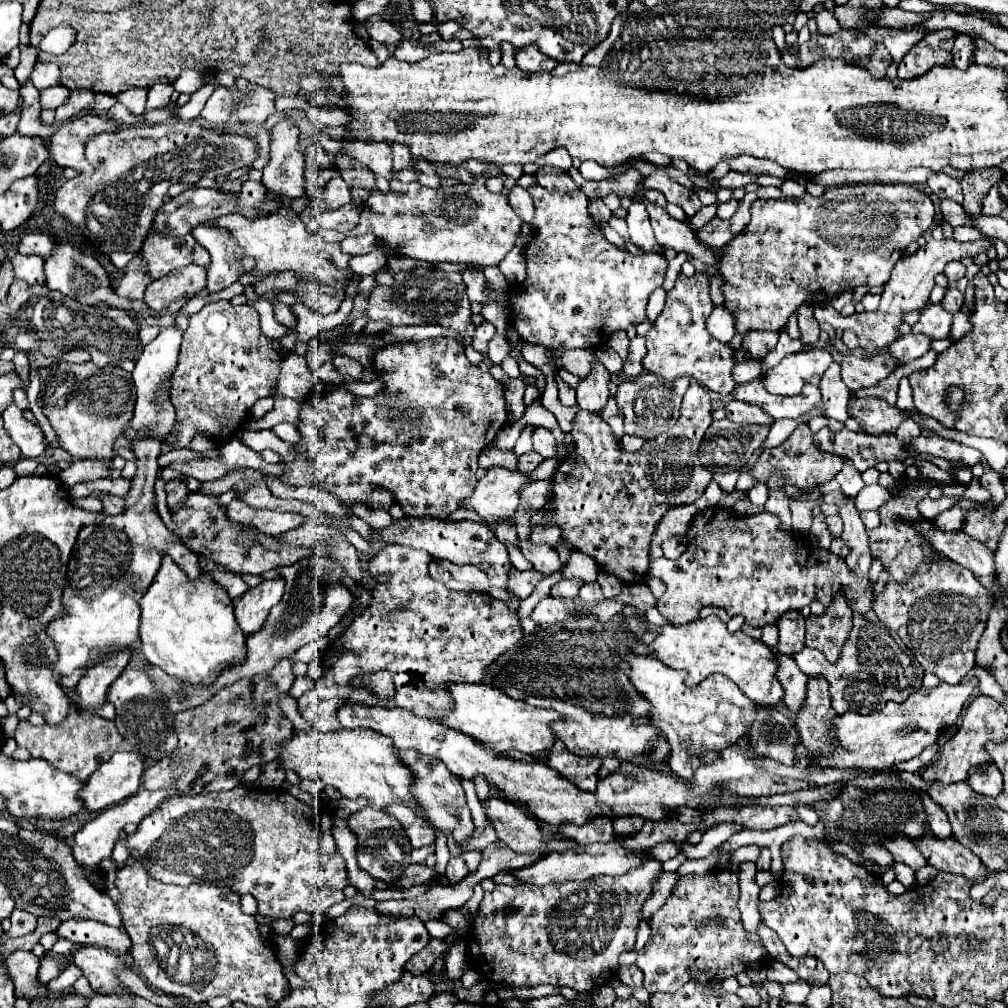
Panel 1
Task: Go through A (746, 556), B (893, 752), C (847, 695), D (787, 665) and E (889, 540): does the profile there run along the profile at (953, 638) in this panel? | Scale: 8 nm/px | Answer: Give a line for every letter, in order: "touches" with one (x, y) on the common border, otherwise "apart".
A: touches (872, 597)
B: touches (950, 683)
C: touches (899, 639)
D: apart
E: touches (914, 573)

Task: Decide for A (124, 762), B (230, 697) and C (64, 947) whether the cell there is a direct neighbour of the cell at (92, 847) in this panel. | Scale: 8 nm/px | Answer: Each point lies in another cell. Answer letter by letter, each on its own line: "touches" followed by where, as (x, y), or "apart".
A: touches (119, 802)
B: touches (163, 788)
C: apart

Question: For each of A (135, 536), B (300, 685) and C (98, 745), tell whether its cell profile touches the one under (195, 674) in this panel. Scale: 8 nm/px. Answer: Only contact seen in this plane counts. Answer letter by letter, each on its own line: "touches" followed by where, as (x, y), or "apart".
A: touches (151, 584)
B: apart
C: apart

